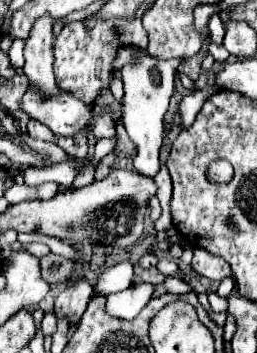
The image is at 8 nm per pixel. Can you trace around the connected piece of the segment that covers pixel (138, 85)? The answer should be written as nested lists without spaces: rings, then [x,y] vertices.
[[[140,55],[134,63],[122,67],[124,81],[124,97],[122,97],[122,123],[130,135],[130,139],[138,147],[138,155],[134,157],[134,167],[140,175],[154,177],[160,169],[160,147],[164,133],[164,113],[168,111],[170,97],[174,93],[174,77],[176,69],[184,58],[158,61],[148,55]]]

